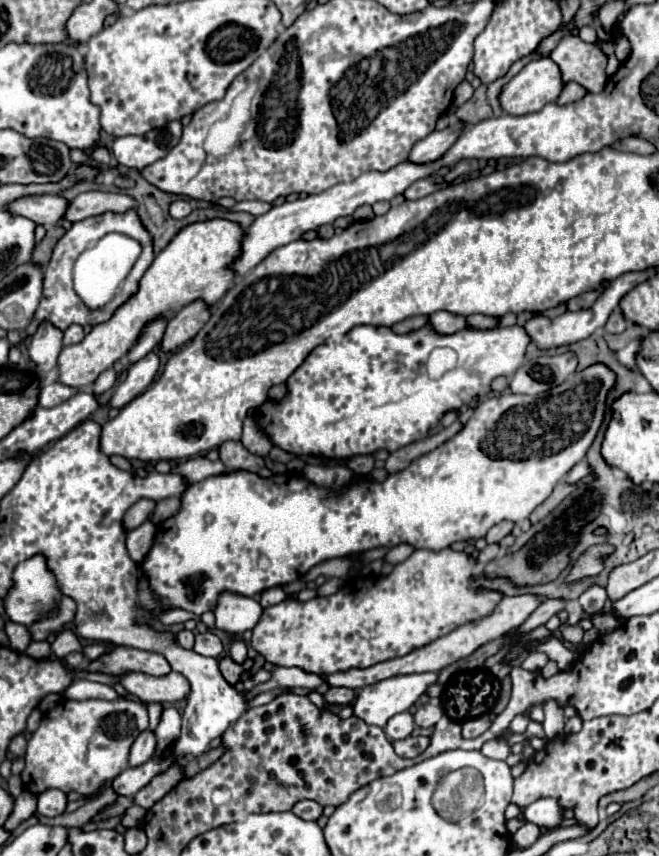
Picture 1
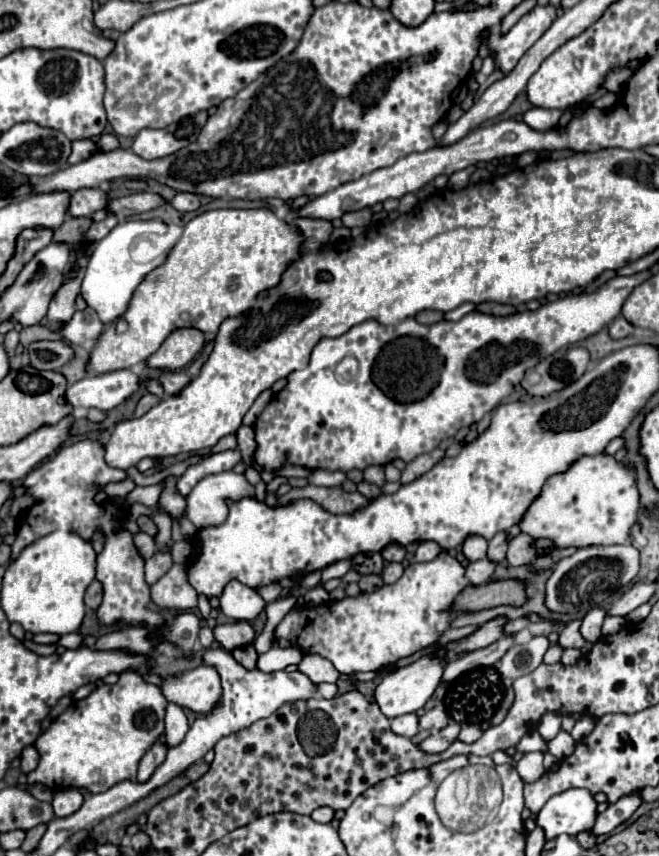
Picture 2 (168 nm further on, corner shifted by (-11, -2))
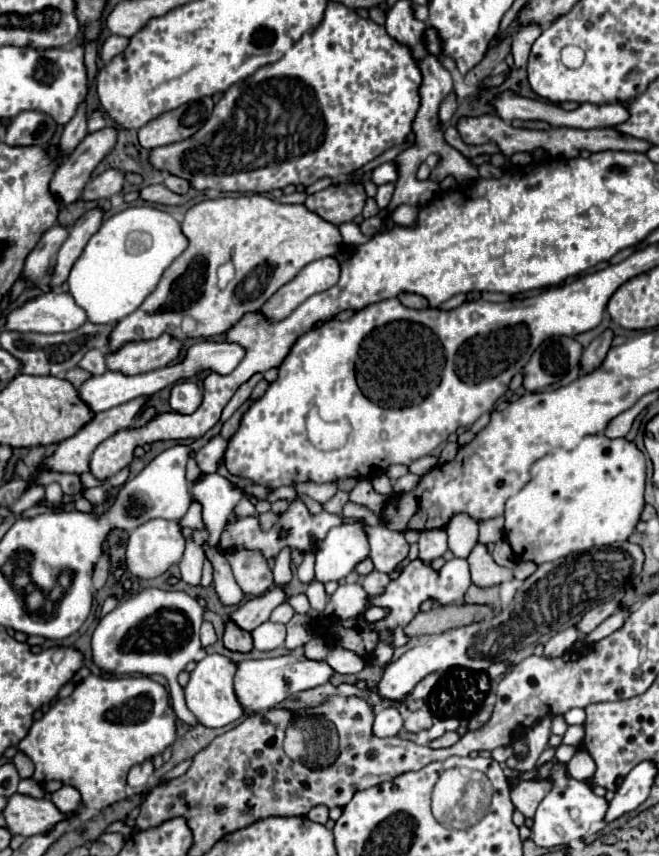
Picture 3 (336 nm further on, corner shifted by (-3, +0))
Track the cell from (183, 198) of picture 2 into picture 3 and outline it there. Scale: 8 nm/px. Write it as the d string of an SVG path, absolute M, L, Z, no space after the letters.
M167 176L167 178L165 178L165 186L167 186L171 192L179 194L179 196L185 196L185 194L189 192L189 182L187 182L187 180L181 180L181 178L177 178L177 176Z

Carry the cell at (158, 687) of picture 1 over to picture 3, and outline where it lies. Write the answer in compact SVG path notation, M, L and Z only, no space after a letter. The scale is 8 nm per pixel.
M209 654L201 662L197 662L183 690L185 690L187 708L195 714L199 724L209 728L221 728L245 714L243 708L237 704L237 698L233 692L233 674L235 674L235 664L225 656Z

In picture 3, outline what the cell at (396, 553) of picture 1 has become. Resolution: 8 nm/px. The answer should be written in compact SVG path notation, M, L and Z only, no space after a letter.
M429 530L419 536L419 560L431 562L447 552L447 532L445 530Z

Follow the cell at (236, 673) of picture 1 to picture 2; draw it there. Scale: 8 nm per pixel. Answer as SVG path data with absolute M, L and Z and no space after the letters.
M249 644L249 646L241 646L241 648L233 650L231 654L233 654L233 658L235 658L239 664L243 664L247 670L253 670L253 668L257 666L257 656L259 656L259 654L255 652L253 644Z

